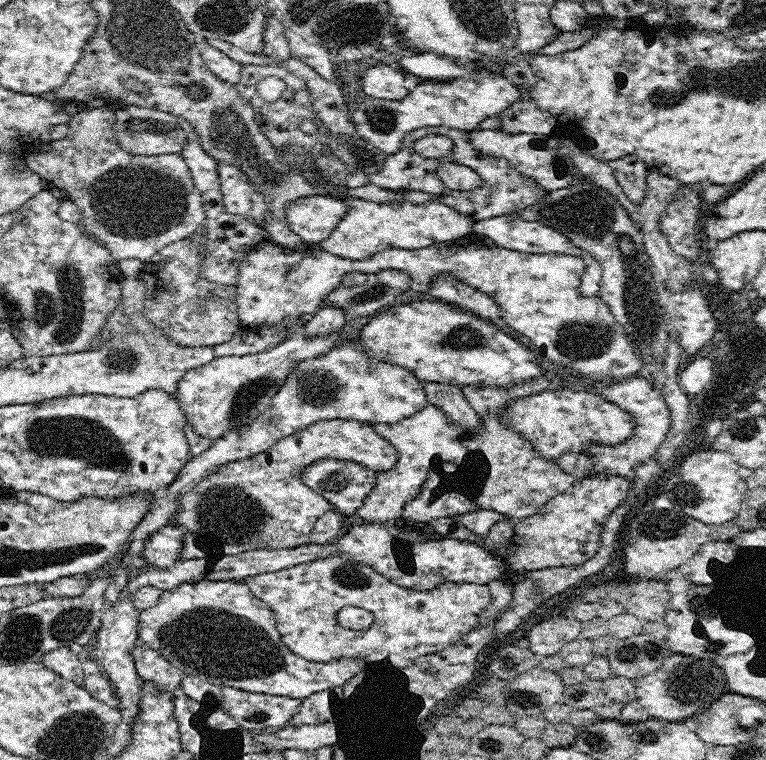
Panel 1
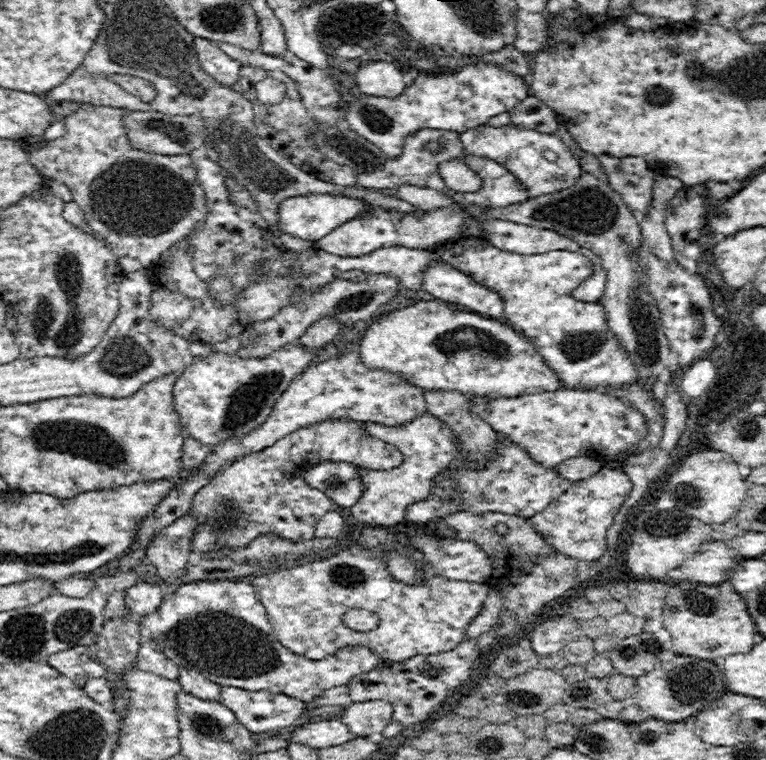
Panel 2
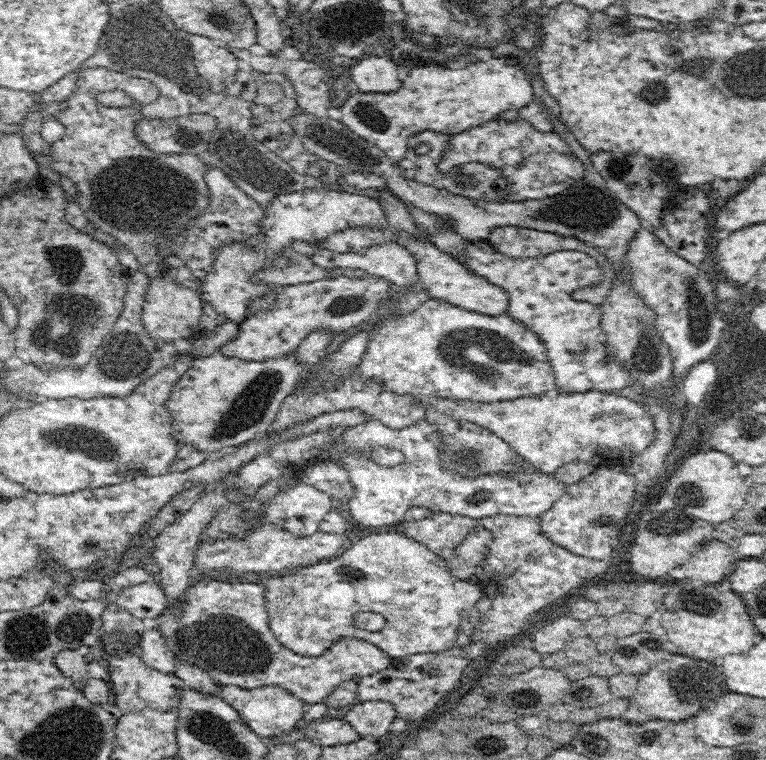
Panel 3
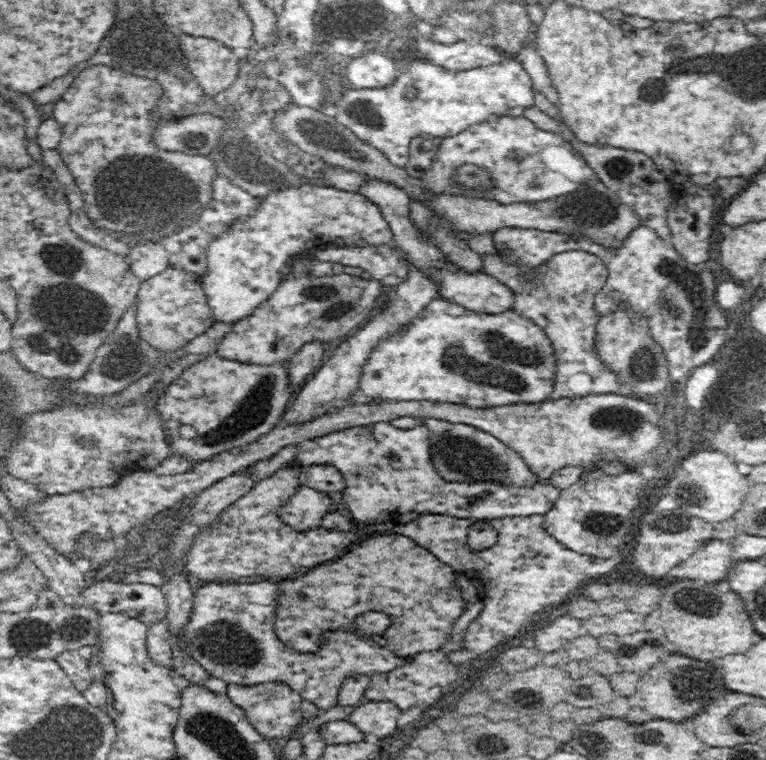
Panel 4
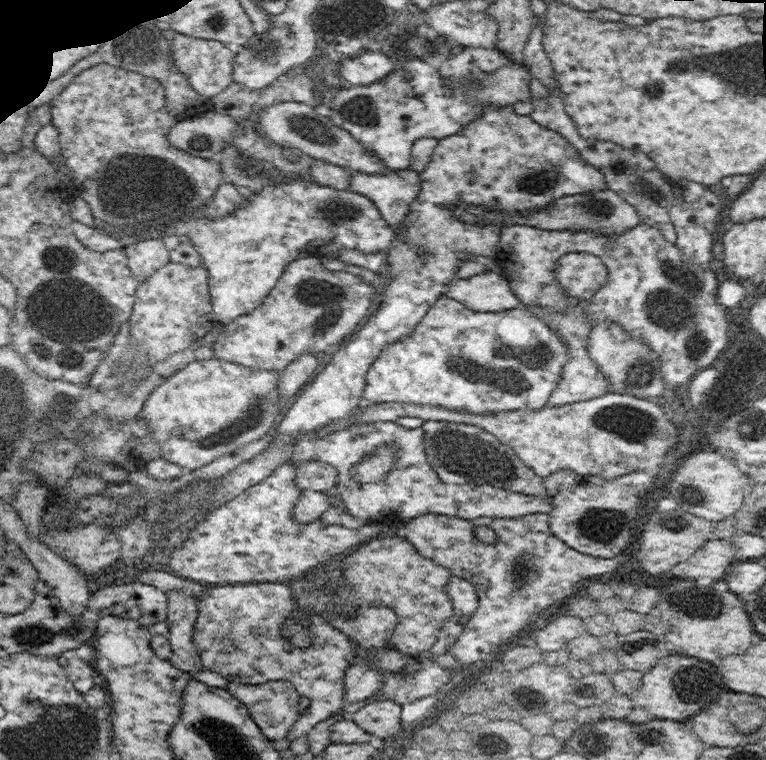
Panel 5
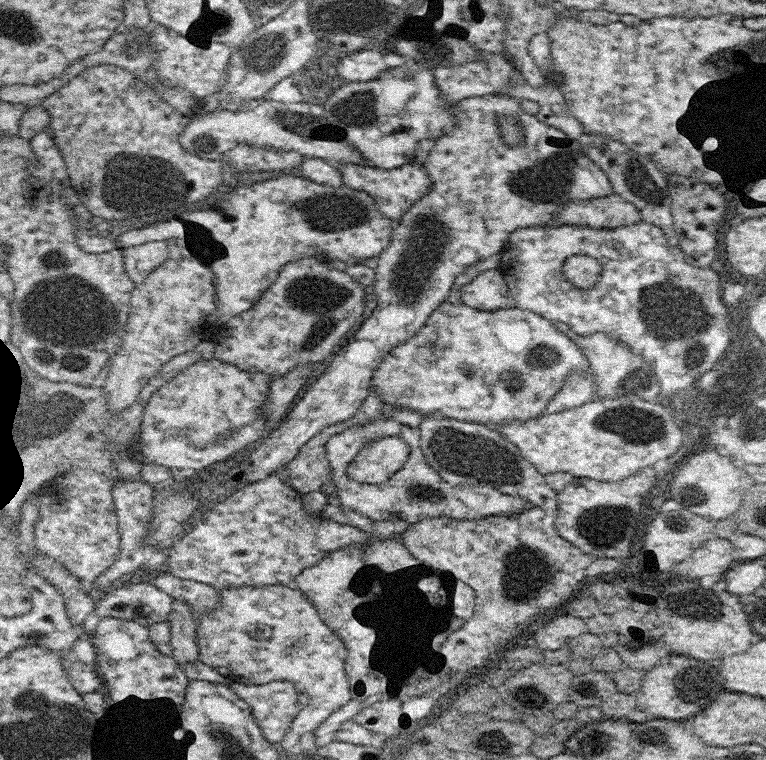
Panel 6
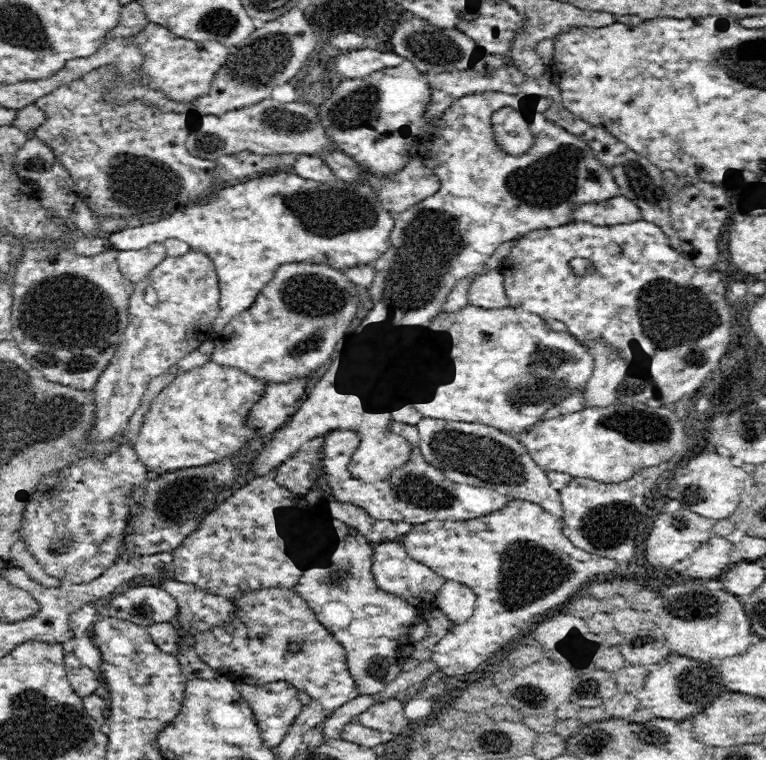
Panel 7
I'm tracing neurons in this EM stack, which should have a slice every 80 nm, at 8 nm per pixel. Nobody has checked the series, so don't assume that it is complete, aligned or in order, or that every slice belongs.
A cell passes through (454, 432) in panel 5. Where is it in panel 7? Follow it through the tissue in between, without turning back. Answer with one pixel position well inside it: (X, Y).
(469, 453)

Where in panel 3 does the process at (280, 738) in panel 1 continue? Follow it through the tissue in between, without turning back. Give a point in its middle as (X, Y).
(329, 733)

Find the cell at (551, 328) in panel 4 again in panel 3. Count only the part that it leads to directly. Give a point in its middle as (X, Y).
(539, 290)

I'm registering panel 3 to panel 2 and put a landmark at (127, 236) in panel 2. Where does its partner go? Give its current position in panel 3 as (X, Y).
(127, 236)

